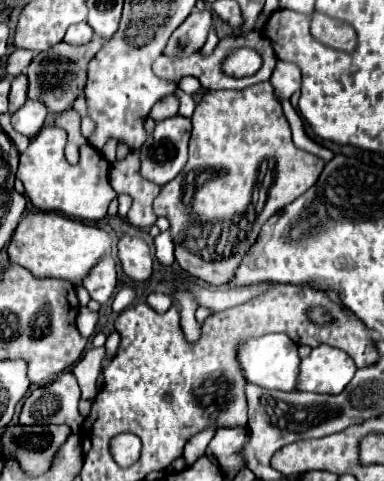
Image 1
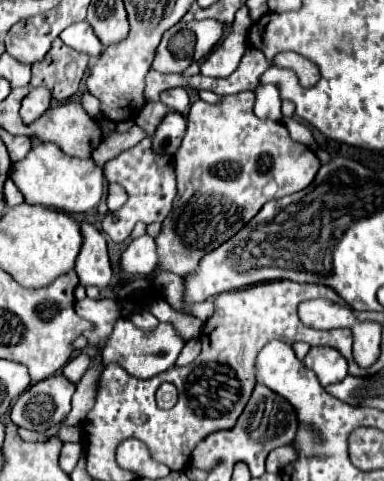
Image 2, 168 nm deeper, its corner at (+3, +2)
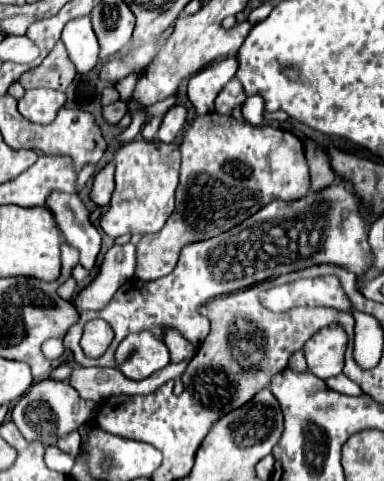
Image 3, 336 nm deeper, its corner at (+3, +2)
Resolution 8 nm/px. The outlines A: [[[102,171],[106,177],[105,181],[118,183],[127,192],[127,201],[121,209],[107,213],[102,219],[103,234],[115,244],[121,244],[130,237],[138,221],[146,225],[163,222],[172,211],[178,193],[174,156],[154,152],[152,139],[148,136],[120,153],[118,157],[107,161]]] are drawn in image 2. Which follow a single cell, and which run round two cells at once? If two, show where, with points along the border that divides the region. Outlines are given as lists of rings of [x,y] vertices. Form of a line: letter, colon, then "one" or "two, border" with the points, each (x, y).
A: one

